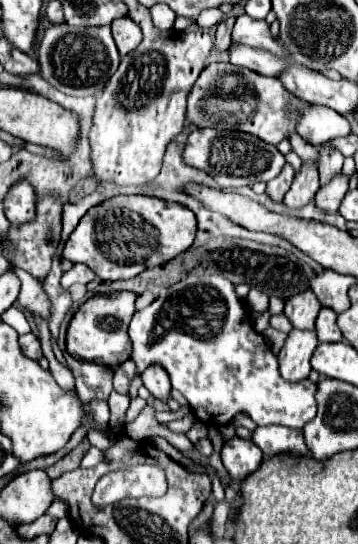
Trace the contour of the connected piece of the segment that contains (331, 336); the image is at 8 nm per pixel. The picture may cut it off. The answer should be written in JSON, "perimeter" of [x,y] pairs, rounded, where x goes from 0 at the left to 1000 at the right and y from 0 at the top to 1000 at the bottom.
{"perimeter":[[[899,564],[883,586],[883,612],[894,631],[927,631],[927,627],[955,627],[955,608],[939,597],[939,575],[916,564]]]}

